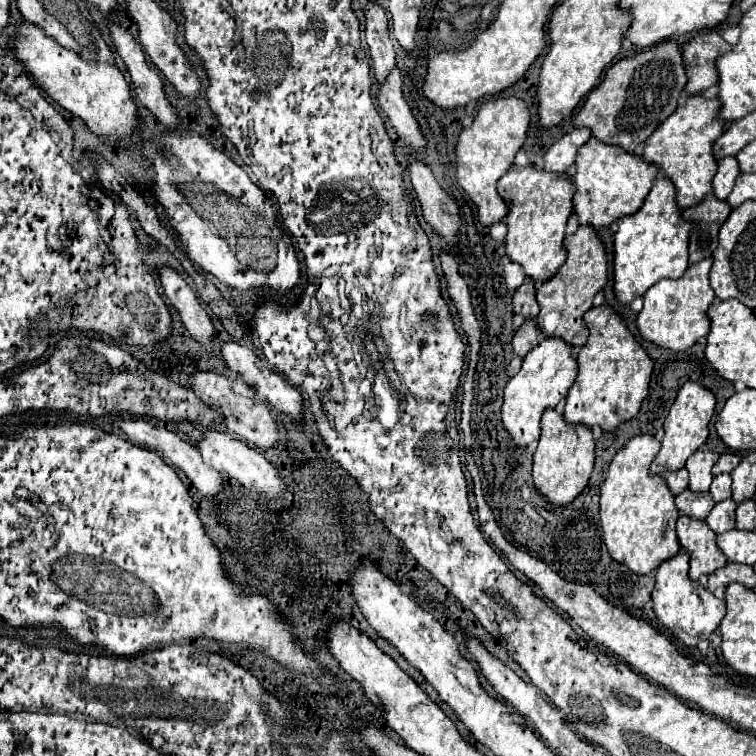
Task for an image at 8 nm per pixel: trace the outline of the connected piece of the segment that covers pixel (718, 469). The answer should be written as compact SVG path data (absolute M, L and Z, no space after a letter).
M725 453L725 455L721 455L719 457L719 461L713 465L713 473L717 475L717 473L729 473L729 471L733 471L737 465L741 463L741 455L739 453Z

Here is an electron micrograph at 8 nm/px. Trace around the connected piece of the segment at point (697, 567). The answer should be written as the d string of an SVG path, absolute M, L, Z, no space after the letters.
M681 515L677 519L677 537L691 557L691 579L697 581L701 575L711 575L727 563L727 557L715 543L715 531L711 531L705 521Z

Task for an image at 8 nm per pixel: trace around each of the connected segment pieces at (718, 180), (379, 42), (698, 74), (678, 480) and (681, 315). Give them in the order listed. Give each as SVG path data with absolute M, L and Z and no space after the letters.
M723 157L719 161L717 175L713 177L713 193L717 199L727 199L739 173L741 173L741 169L739 169L739 163L735 157Z
M369 3L365 9L365 39L371 51L373 59L373 69L379 85L383 85L395 69L397 59L395 59L395 47L393 41L389 39L389 29L387 29L387 15L381 5Z
M709 29L697 33L689 45L683 47L683 61L687 67L687 93L703 93L713 83L717 83L719 73L715 67L717 57L729 53L731 45L721 37L719 31Z
M683 467L683 469L677 469L677 471L667 473L667 475L665 475L665 481L667 481L671 493L677 495L677 493L681 493L683 489L687 489L687 485L689 485L689 473L687 473L687 469Z
M699 261L687 267L687 271L677 279L661 279L643 295L645 303L637 315L641 337L671 351L685 351L709 333L711 321L707 317L707 309L713 303L715 293L709 285L709 263L703 263L705 261Z

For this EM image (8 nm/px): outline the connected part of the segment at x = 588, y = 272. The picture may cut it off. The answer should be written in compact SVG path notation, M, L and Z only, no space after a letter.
M579 225L579 229L573 235L565 237L565 247L567 261L551 279L541 283L541 287L537 289L537 301L541 307L537 315L537 325L547 337L561 337L569 345L577 347L587 341L589 329L585 327L583 315L593 305L593 297L607 285L609 265L605 243L599 239L593 225Z

